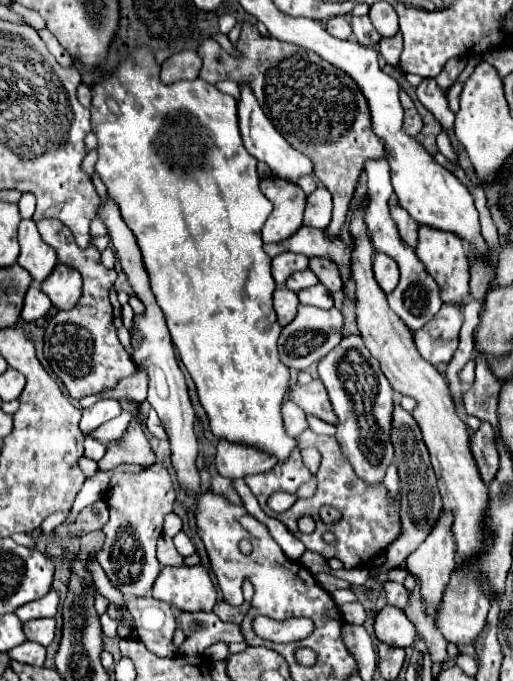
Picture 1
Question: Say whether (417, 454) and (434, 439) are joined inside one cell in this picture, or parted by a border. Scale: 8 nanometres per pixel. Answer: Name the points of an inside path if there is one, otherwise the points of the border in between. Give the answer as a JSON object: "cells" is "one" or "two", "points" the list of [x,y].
{"cells":"two","points":[[411,413],[414,422],[417,422],[421,430],[423,441],[427,446],[444,508]]}

